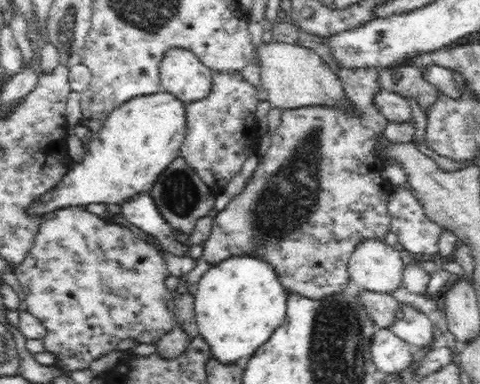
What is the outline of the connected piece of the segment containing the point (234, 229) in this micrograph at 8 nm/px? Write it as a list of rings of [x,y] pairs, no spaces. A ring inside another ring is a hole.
[[[339,70],[348,98],[358,108],[359,117],[328,108],[282,110],[278,131],[252,177],[230,203],[213,217],[210,237],[203,243],[203,258],[212,265],[236,254],[261,256],[274,264],[281,282],[291,293],[316,301],[340,295],[350,279],[348,263],[358,242],[386,239],[391,231],[387,199],[393,185],[382,175],[384,161],[377,155],[375,137],[382,134],[387,119],[376,112],[373,93],[380,87],[374,70]]]

